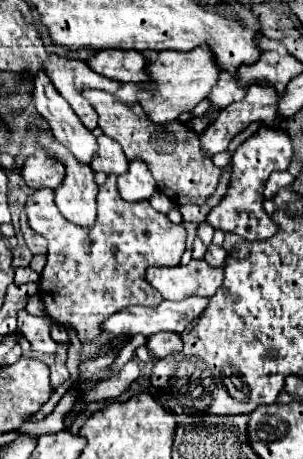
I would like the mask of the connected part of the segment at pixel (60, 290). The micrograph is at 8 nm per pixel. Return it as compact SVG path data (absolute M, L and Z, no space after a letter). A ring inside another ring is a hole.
M107 177L97 195L97 221L93 227L71 227L63 215L59 215L57 205L51 201L49 189L35 191L25 205L29 225L35 233L49 241L47 265L41 273L39 295L45 303L45 313L59 325L73 325L81 343L91 343L93 347L83 347L81 361L95 357L97 349L115 339L107 339L99 331L99 323L129 305L157 307L163 297L155 291L147 279L145 271L151 265L171 267L179 265L185 251L185 227L175 225L167 215L155 211L147 203L127 203L121 199L117 189L117 177Z

